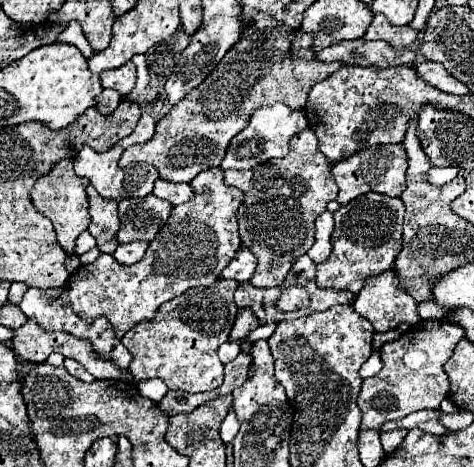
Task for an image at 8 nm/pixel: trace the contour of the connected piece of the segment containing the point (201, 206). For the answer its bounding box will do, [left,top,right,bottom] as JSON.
[68,168,244,338]

